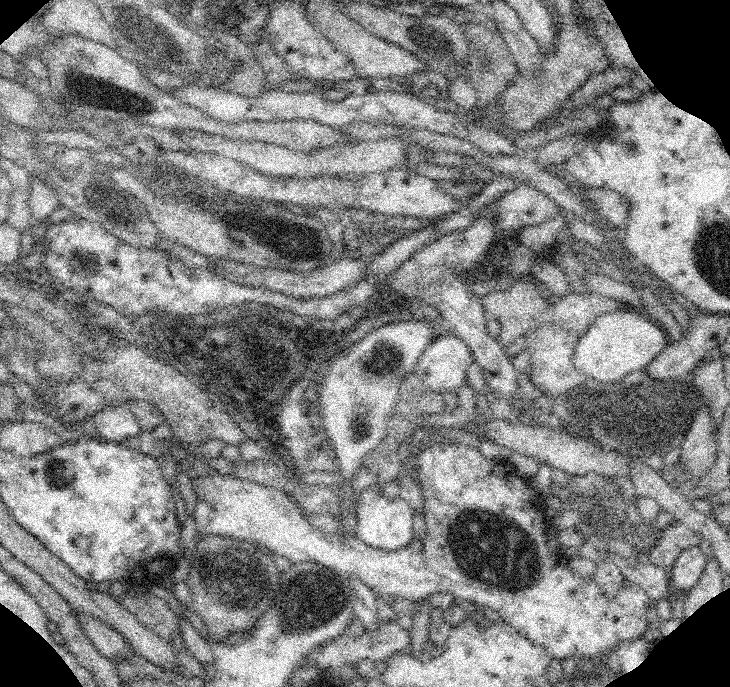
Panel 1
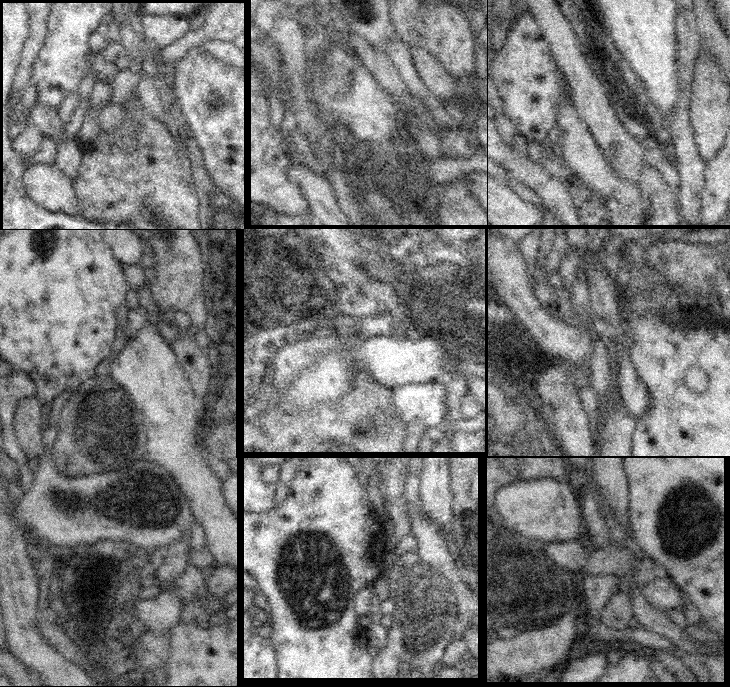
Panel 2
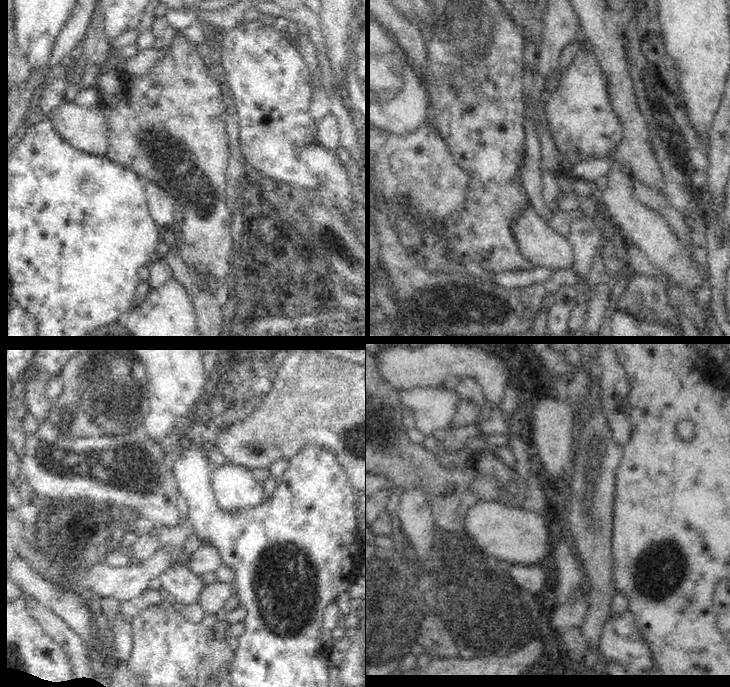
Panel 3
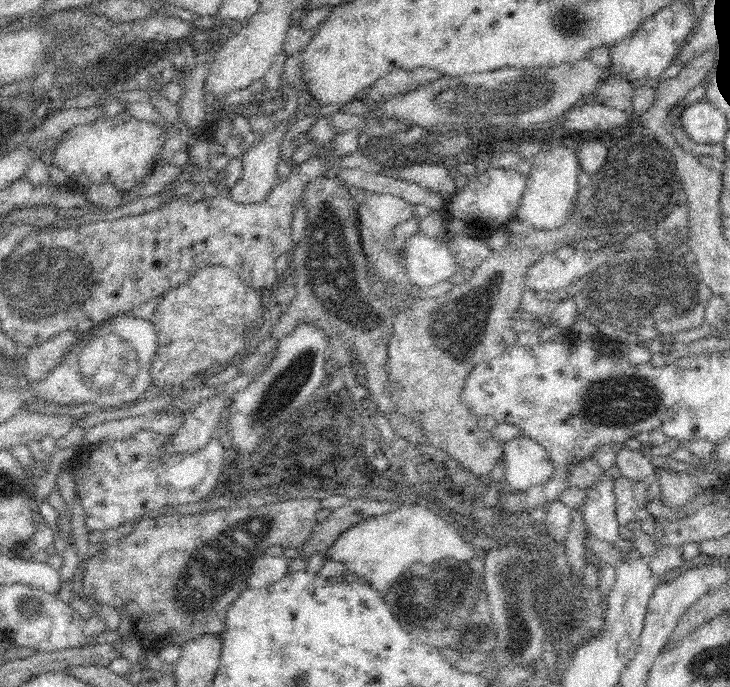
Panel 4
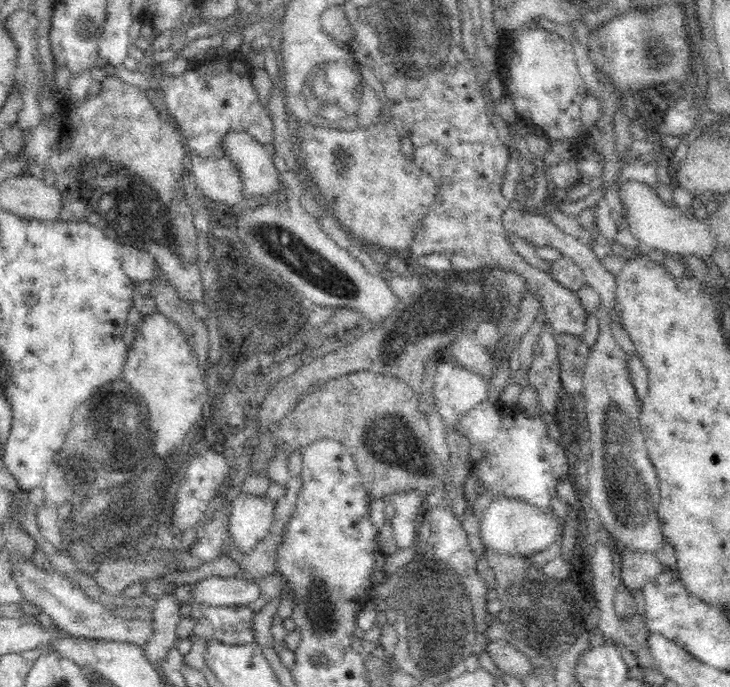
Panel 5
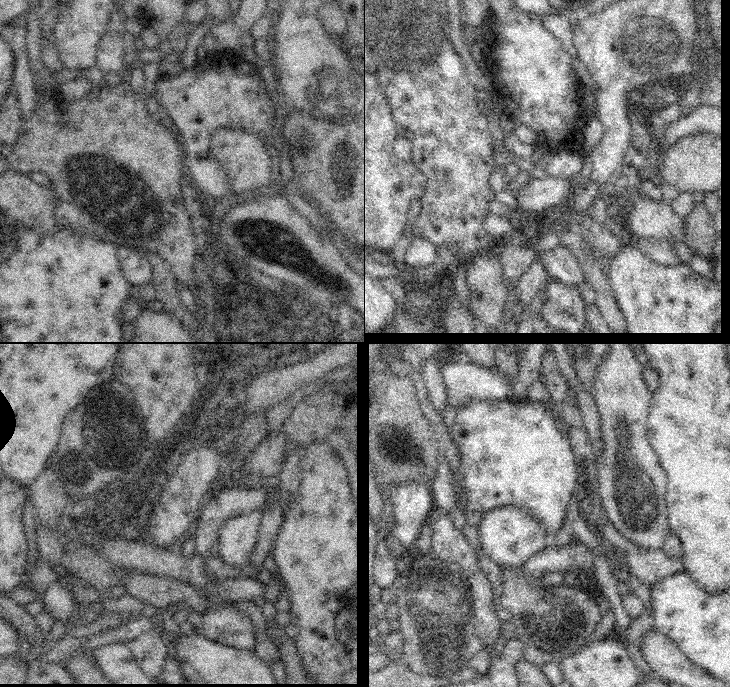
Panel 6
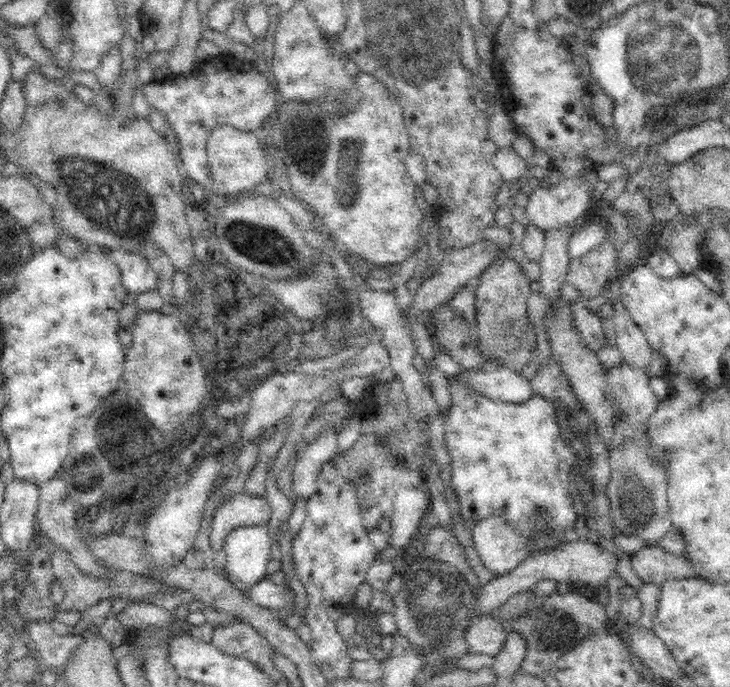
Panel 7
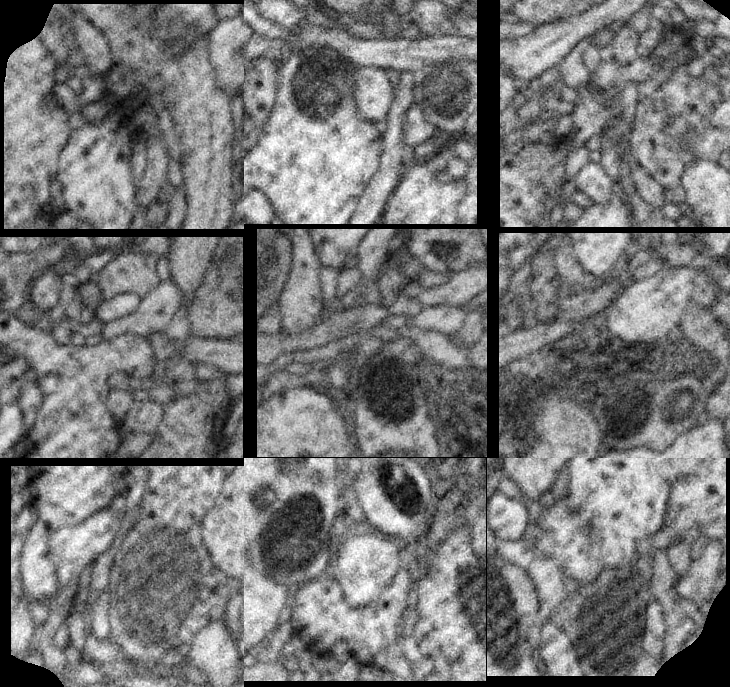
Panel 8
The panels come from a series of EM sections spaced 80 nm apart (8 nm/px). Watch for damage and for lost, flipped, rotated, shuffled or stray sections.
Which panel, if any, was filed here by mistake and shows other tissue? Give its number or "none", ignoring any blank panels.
none

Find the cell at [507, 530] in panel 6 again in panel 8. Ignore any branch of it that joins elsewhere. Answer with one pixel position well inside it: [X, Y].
[373, 92]

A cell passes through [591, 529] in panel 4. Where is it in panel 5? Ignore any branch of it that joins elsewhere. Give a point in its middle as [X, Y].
[213, 592]

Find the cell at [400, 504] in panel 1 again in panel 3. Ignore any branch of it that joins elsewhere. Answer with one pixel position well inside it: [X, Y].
[236, 490]

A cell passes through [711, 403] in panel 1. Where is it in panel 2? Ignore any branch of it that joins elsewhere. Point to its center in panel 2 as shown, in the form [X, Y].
[599, 587]

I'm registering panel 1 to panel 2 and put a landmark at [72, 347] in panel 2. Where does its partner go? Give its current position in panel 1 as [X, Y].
[156, 537]

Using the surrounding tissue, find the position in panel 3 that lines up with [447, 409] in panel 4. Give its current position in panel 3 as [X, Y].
[297, 423]

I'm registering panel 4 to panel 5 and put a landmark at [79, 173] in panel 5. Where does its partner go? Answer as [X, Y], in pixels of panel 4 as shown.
[180, 620]

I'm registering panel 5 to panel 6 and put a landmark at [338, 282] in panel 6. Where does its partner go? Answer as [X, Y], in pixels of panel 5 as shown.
[339, 284]

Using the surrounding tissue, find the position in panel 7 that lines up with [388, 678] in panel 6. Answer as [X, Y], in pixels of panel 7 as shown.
[384, 679]

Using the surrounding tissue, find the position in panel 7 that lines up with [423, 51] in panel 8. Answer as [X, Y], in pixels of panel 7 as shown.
[477, 616]

